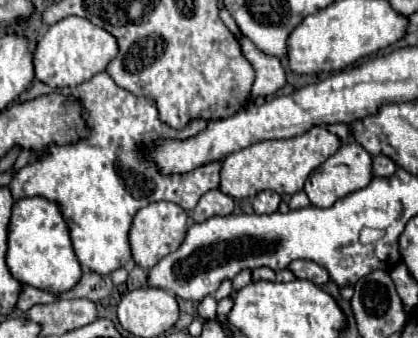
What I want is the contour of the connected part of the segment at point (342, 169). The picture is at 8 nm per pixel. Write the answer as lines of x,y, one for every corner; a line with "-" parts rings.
349,141
349,143
343,143
333,157
329,157
323,165
319,165
311,173
311,177
305,183
305,193
309,195
309,199
315,207
333,207
345,195
367,187
371,179
373,179
371,155
357,141

